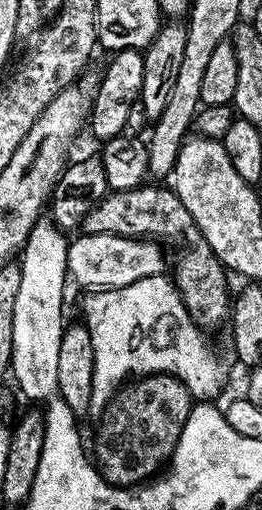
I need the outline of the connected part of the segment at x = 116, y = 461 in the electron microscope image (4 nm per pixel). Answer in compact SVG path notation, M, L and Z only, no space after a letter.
M166 373L139 375L111 398L95 437L95 453L93 449L94 464L110 485L138 486L170 462L193 404L190 391L183 385L180 378Z

